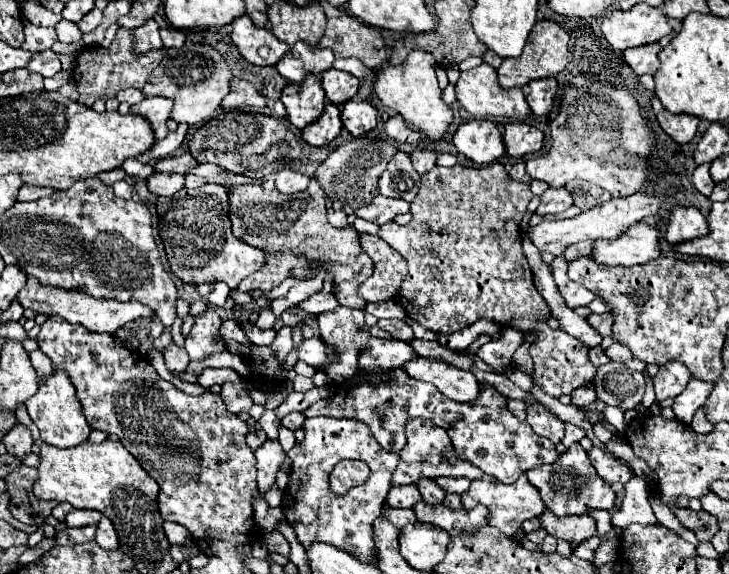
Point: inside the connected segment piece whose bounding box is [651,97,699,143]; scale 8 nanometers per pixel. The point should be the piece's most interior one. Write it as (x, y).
(682, 128)

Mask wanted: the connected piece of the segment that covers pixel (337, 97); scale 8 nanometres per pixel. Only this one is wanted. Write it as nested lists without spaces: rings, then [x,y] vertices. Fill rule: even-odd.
[[[327,69],[321,75],[321,83],[323,83],[327,99],[335,105],[347,103],[359,89],[359,79],[355,75],[343,73],[337,69]]]

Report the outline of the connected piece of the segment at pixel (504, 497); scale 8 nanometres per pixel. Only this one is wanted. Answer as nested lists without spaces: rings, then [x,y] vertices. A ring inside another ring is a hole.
[[[521,473],[521,477],[511,483],[511,485],[505,485],[501,481],[493,481],[493,477],[485,475],[483,479],[477,479],[477,481],[471,481],[471,487],[461,495],[463,499],[463,507],[465,509],[473,509],[477,505],[485,505],[491,513],[489,513],[489,525],[497,527],[499,531],[503,531],[507,537],[511,537],[523,521],[527,519],[533,519],[533,517],[539,517],[543,511],[545,511],[545,505],[539,497],[539,491],[529,485],[529,479],[525,473]]]

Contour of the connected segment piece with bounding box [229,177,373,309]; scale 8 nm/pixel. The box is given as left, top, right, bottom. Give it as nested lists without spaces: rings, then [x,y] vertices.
[[[311,177],[311,183],[305,189],[305,193],[299,193],[297,197],[289,197],[276,189],[265,191],[261,185],[239,185],[229,189],[231,189],[229,213],[231,213],[233,233],[255,247],[283,253],[283,255],[267,257],[267,265],[239,285],[241,291],[245,293],[251,289],[271,291],[287,277],[299,277],[299,279],[313,277],[309,273],[309,265],[293,265],[293,261],[299,255],[303,255],[307,257],[307,263],[311,263],[313,259],[319,259],[323,263],[337,263],[337,265],[329,265],[329,271],[335,275],[333,285],[337,289],[339,305],[365,309],[365,301],[359,297],[357,291],[359,291],[359,285],[373,273],[373,261],[363,253],[359,234],[353,226],[335,229],[327,223],[327,217],[325,217],[327,195],[315,177]]]

